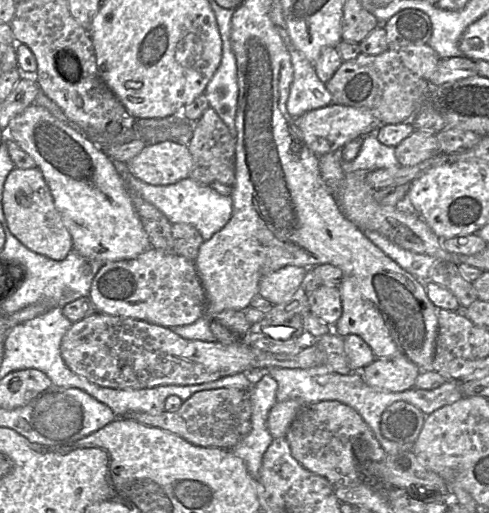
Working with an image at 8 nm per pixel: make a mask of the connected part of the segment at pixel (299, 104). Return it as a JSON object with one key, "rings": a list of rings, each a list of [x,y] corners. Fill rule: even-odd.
{"rings":[[[285,28],[279,29],[290,52],[294,70],[286,104],[288,113],[296,118],[307,111],[332,104],[332,96],[325,83],[318,78],[314,63],[310,62],[302,51],[293,46]]]}

